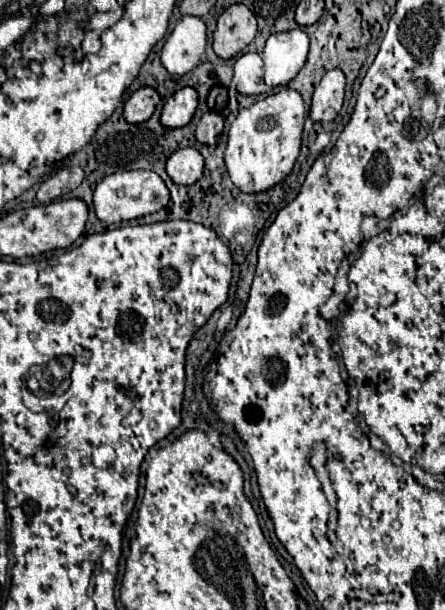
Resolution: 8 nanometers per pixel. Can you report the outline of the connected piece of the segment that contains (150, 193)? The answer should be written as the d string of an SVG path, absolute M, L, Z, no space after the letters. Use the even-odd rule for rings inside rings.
M151 170L117 171L109 175L95 187L93 191L93 207L99 221L105 223L121 223L139 219L143 215L157 213L169 203L169 189L163 179Z

